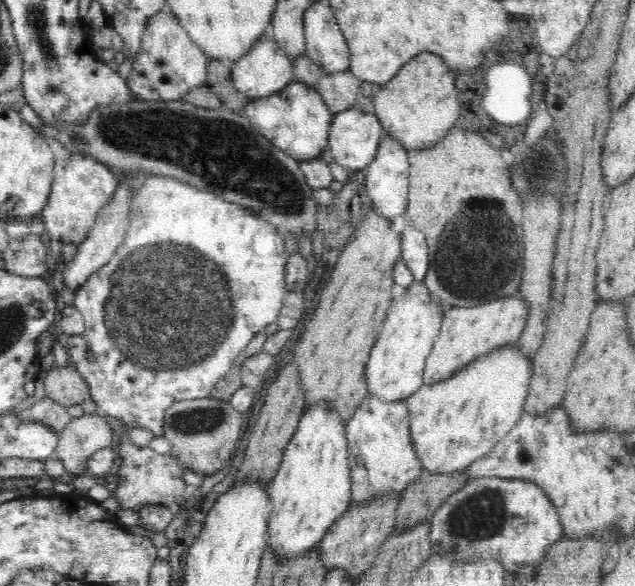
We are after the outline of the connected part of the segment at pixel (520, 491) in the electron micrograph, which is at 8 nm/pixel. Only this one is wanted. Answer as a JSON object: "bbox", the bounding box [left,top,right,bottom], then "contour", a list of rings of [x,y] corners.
{"bbox":[430,477,563,567],"contour":[[[498,477],[470,479],[460,490],[451,494],[430,520],[432,555],[448,555],[450,559],[494,559],[507,567],[541,561],[546,549],[563,535],[563,528],[554,503],[534,482]]]}

